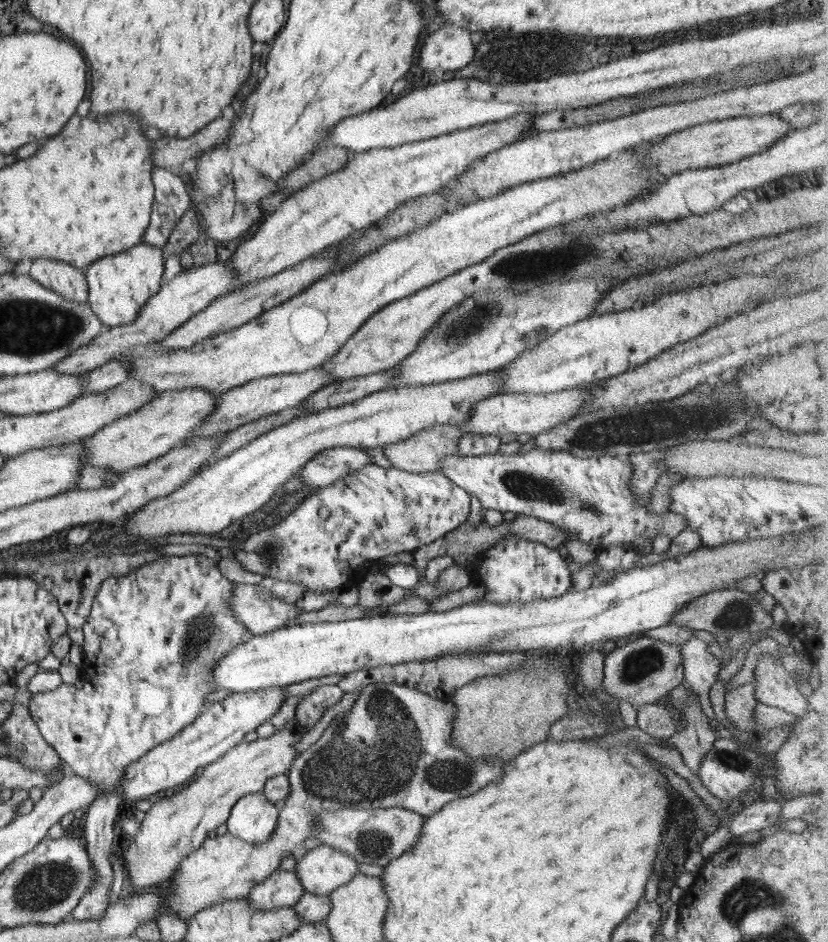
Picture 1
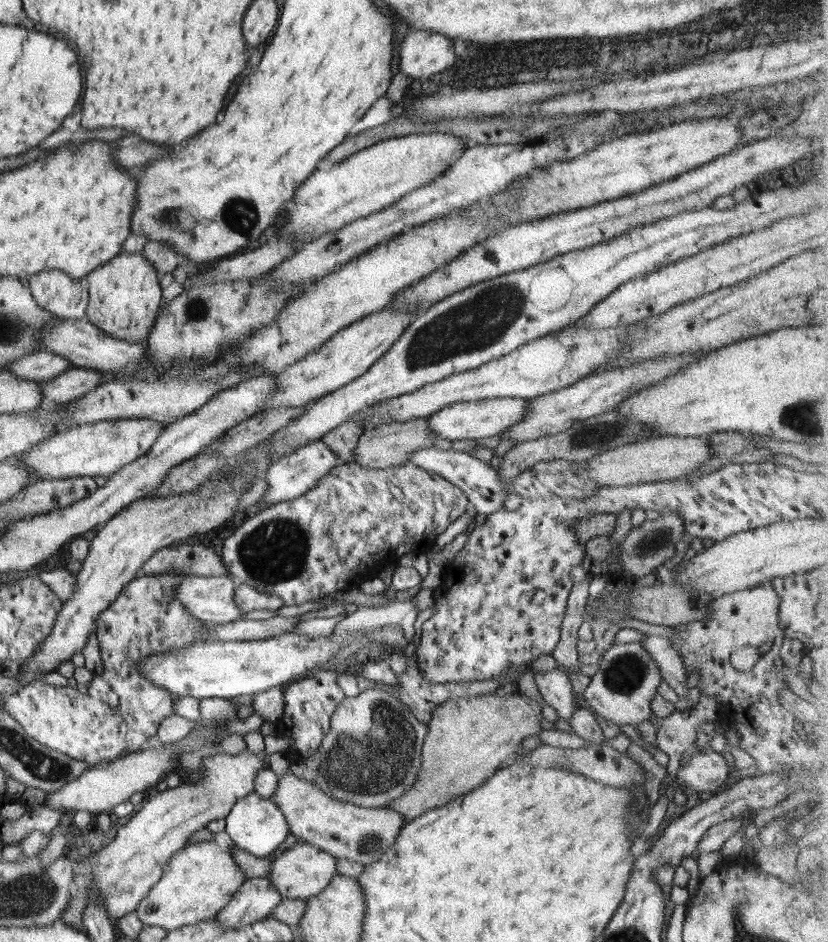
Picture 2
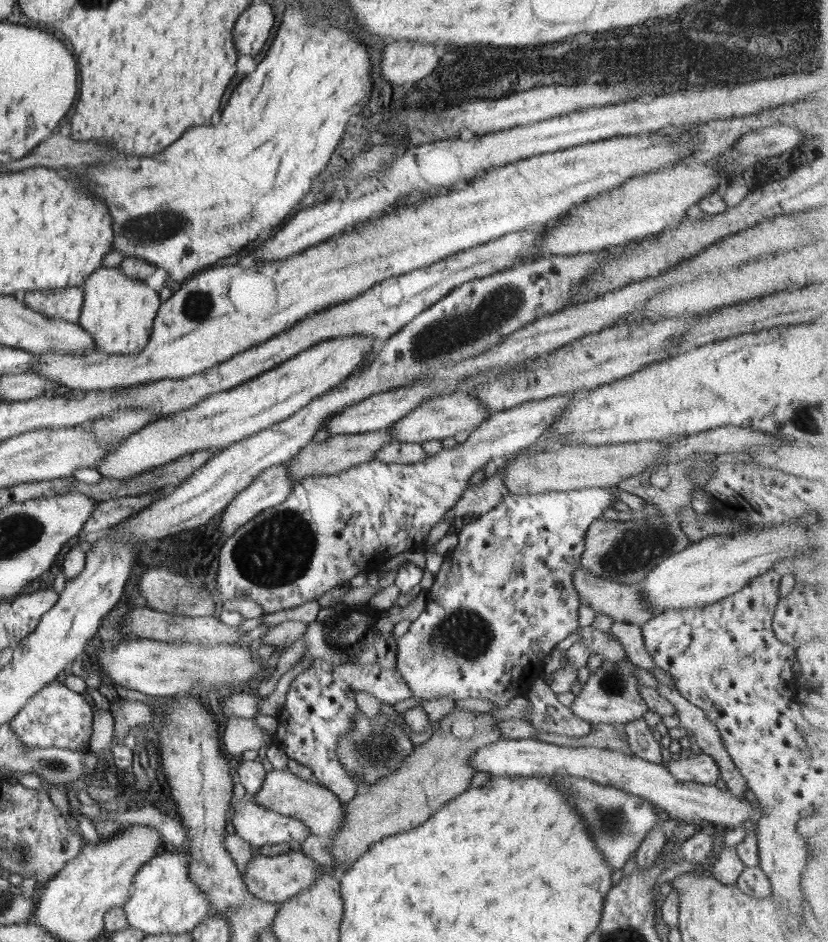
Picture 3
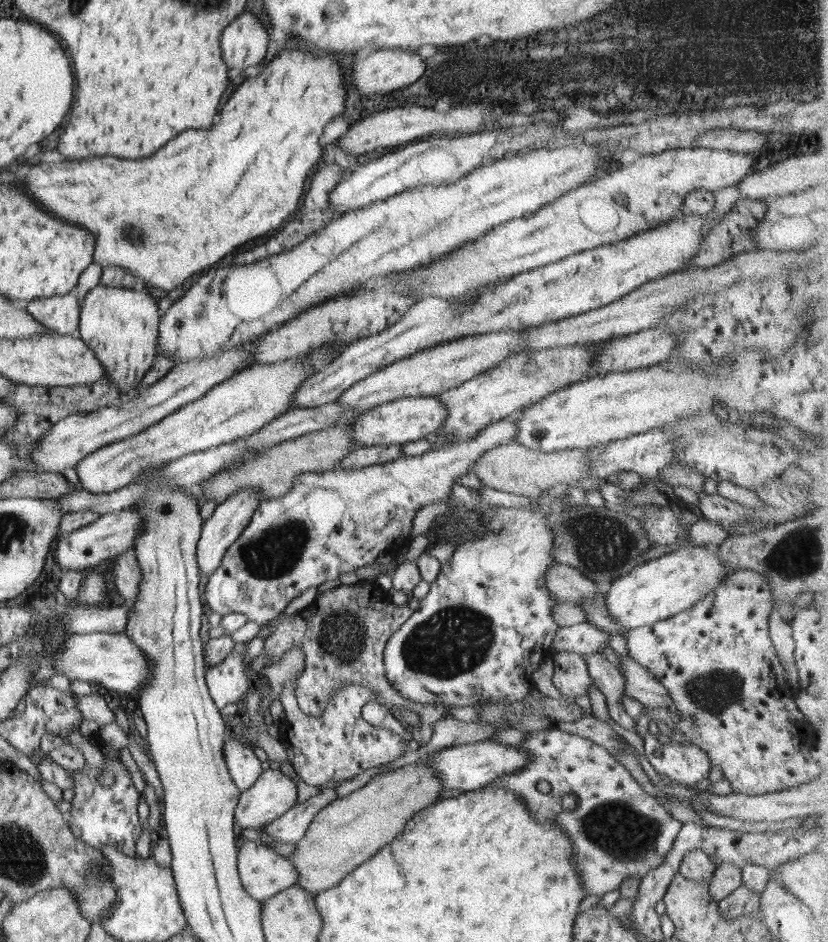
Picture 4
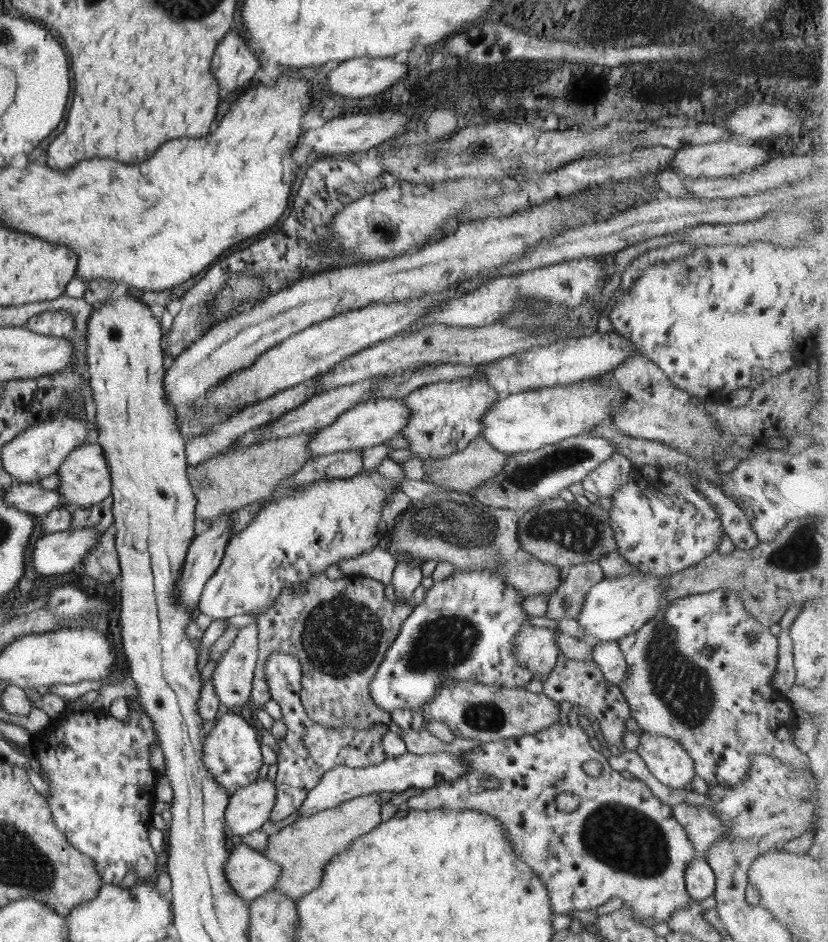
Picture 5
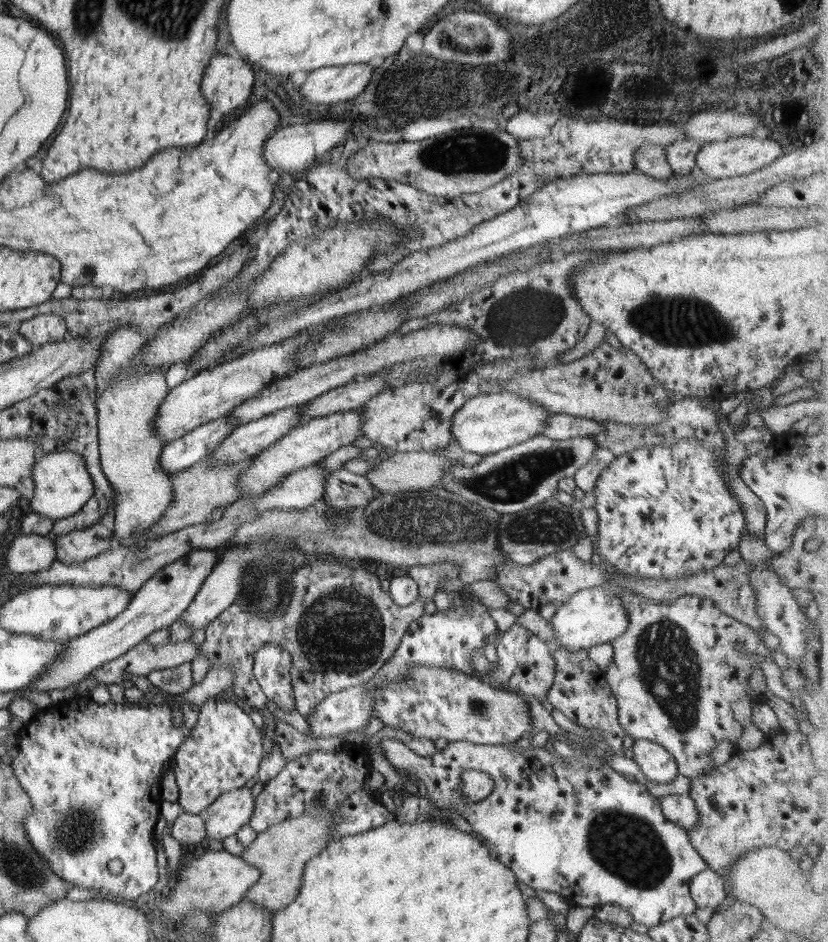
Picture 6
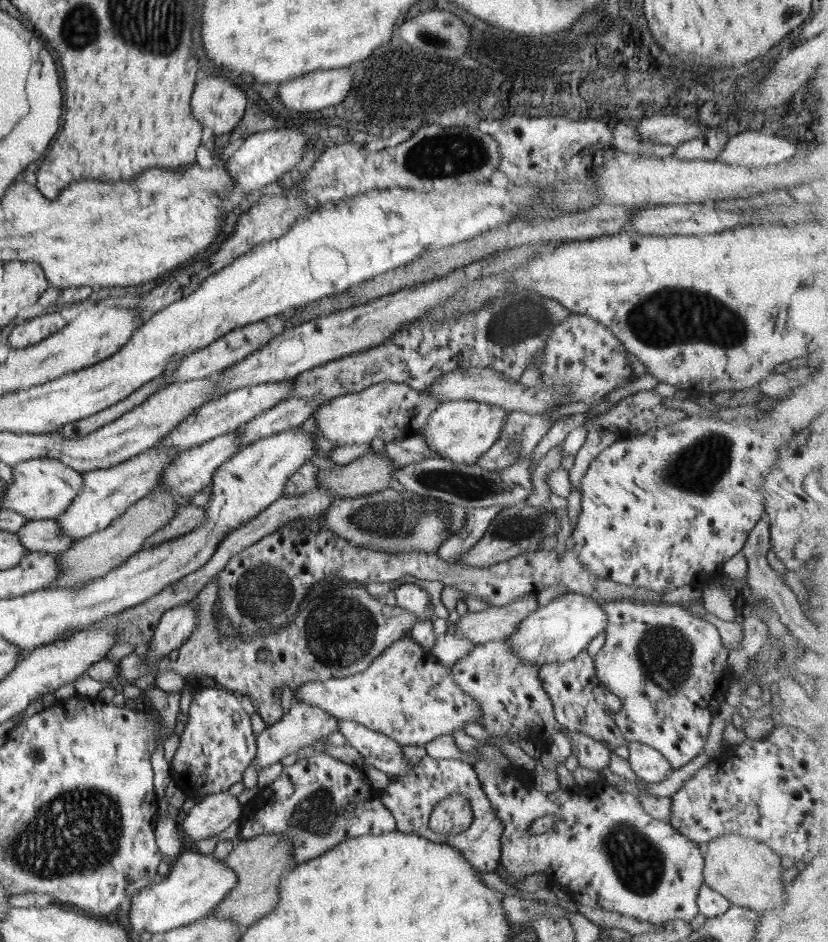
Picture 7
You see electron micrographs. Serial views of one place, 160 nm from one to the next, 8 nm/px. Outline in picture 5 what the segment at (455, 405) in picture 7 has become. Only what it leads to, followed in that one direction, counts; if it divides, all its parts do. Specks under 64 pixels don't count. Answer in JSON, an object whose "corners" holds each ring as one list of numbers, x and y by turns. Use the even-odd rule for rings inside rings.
{"corners":[[590,381,555,385,533,389,505,398,498,398,483,418,481,434,498,452,507,454,536,451,548,445,558,444,571,436,589,434,597,424,609,423,615,404,625,402,627,396,614,388,600,386]]}

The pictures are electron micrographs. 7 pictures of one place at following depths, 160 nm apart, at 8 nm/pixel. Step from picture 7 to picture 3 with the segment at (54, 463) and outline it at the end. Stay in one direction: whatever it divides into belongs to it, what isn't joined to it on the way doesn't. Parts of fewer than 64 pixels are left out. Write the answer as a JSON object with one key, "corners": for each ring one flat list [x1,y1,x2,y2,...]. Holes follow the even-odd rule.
{"corners":[[350,336,320,342,272,371,248,380,248,383,214,393,196,406,168,418,152,420,114,448,110,455,106,455,96,465,96,469,105,480,122,480,200,450,212,449,218,453,247,436,286,420,311,400,345,382,366,361,366,357,372,353,373,344,376,343,374,338,368,336]]}

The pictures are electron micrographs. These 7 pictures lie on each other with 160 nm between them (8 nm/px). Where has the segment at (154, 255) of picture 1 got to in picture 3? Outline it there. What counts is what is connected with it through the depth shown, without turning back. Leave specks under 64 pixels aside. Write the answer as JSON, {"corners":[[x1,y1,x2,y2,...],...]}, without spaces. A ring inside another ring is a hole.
{"corners":[[98,267,83,284,84,302,80,312,79,326,94,338,96,351,126,356,144,350,150,342,153,321,160,309,159,292,154,291,146,281,126,276,118,267]]}

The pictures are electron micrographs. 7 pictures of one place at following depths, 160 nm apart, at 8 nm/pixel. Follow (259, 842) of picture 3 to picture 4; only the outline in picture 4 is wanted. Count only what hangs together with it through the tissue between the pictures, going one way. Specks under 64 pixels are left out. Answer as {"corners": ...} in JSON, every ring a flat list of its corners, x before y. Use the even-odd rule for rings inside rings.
{"corners":[[329,782,320,787,319,793,306,800,304,804,298,804,296,807,284,812,282,817,268,822,263,829,264,833,274,837,282,842,300,842,304,839,308,826,322,808,326,808,330,802,339,799,336,794,336,788,340,782]]}

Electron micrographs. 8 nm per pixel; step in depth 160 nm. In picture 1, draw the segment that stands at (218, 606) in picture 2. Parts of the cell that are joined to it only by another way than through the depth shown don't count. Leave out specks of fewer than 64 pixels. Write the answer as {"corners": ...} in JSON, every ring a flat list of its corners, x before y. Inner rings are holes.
{"corners":[[238,584,228,599,231,611,248,627,250,635,266,634,286,627,302,613,296,603,286,603,260,587]]}

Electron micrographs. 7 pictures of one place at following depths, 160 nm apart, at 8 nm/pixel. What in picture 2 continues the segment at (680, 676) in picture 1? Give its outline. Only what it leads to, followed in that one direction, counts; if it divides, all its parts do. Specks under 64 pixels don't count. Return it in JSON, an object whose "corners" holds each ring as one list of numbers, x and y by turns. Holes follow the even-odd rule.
{"corners":[[640,641,611,645,602,655,600,668,591,677,590,684,584,691,590,708,596,714,613,723,636,726,646,719,653,719,651,700,657,694,656,688,663,682,663,676,656,661]]}

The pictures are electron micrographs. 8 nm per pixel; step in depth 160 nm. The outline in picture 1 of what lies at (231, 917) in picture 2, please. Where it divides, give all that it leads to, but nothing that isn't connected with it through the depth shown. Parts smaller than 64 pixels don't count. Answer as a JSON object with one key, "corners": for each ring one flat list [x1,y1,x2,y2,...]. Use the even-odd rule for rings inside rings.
{"corners":[[276,870,267,880,257,884,246,899,259,909,273,909,278,907,293,906,305,893,304,887,300,882,299,876,292,871]]}

